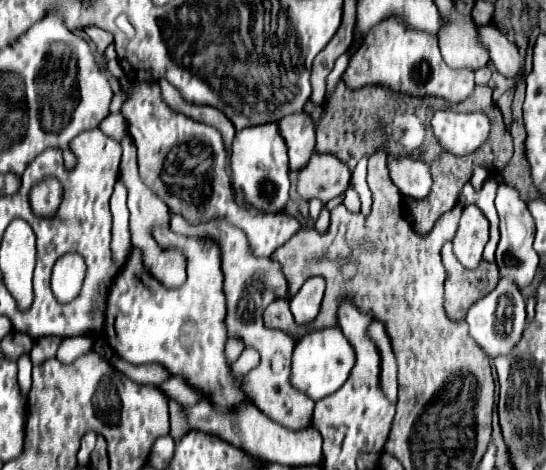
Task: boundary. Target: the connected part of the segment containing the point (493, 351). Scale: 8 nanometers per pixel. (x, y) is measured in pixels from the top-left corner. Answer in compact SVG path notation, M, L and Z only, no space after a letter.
M500 278L500 284L468 310L466 322L470 326L470 336L476 340L476 344L484 350L484 354L490 360L510 352L518 344L526 328L526 304L516 284L508 278Z

